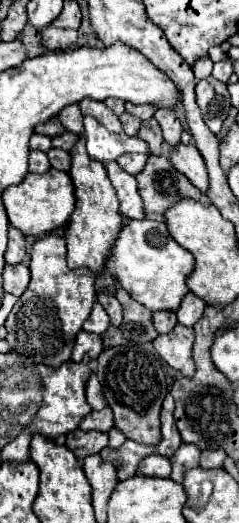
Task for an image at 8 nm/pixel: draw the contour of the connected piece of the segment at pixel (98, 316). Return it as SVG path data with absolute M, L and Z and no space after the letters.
M96 303L90 317L84 323L84 329L90 333L104 333L108 327L110 327L110 317L108 317L106 309L100 303Z

